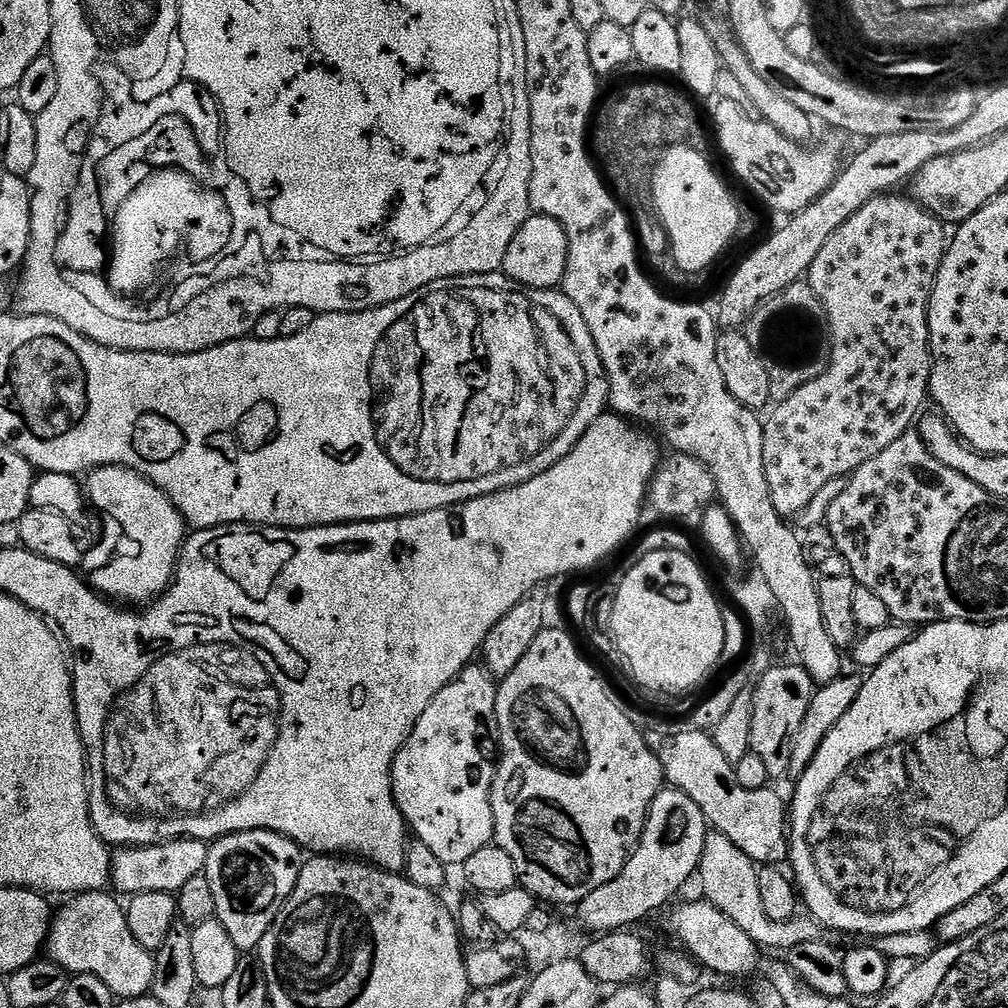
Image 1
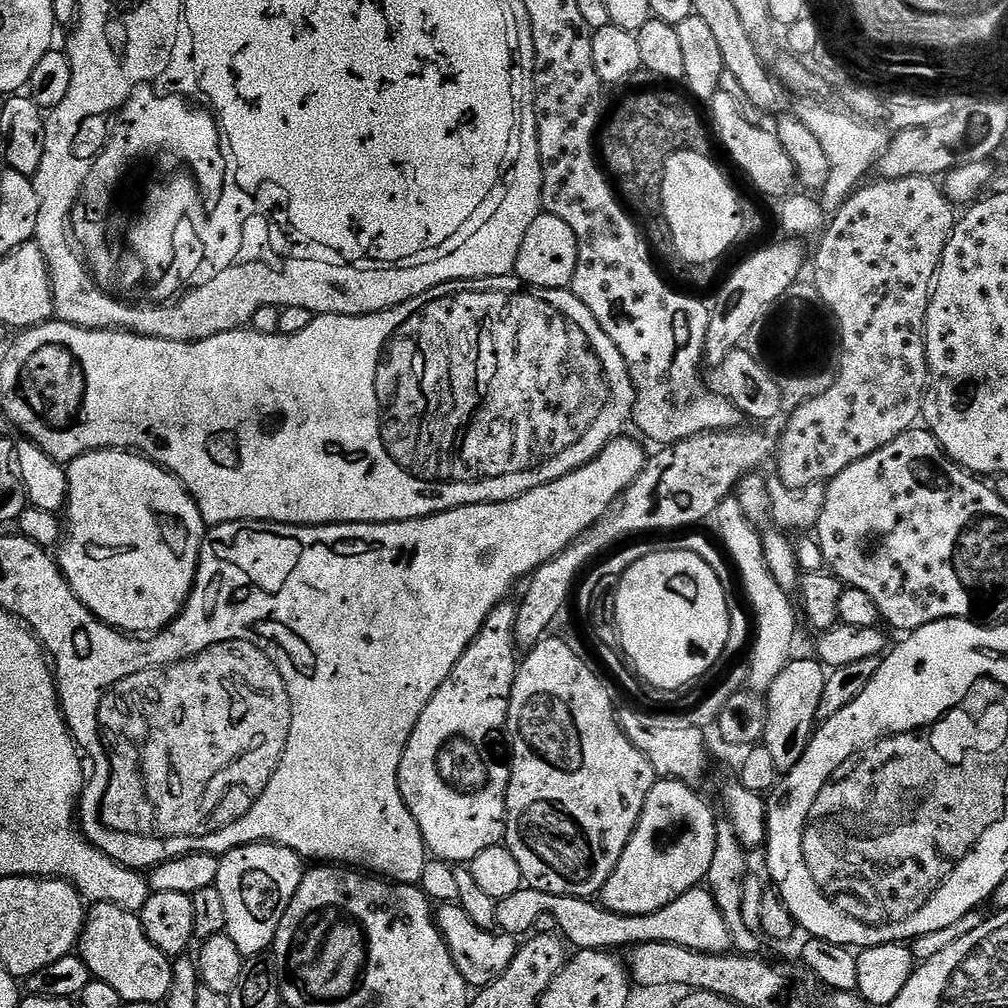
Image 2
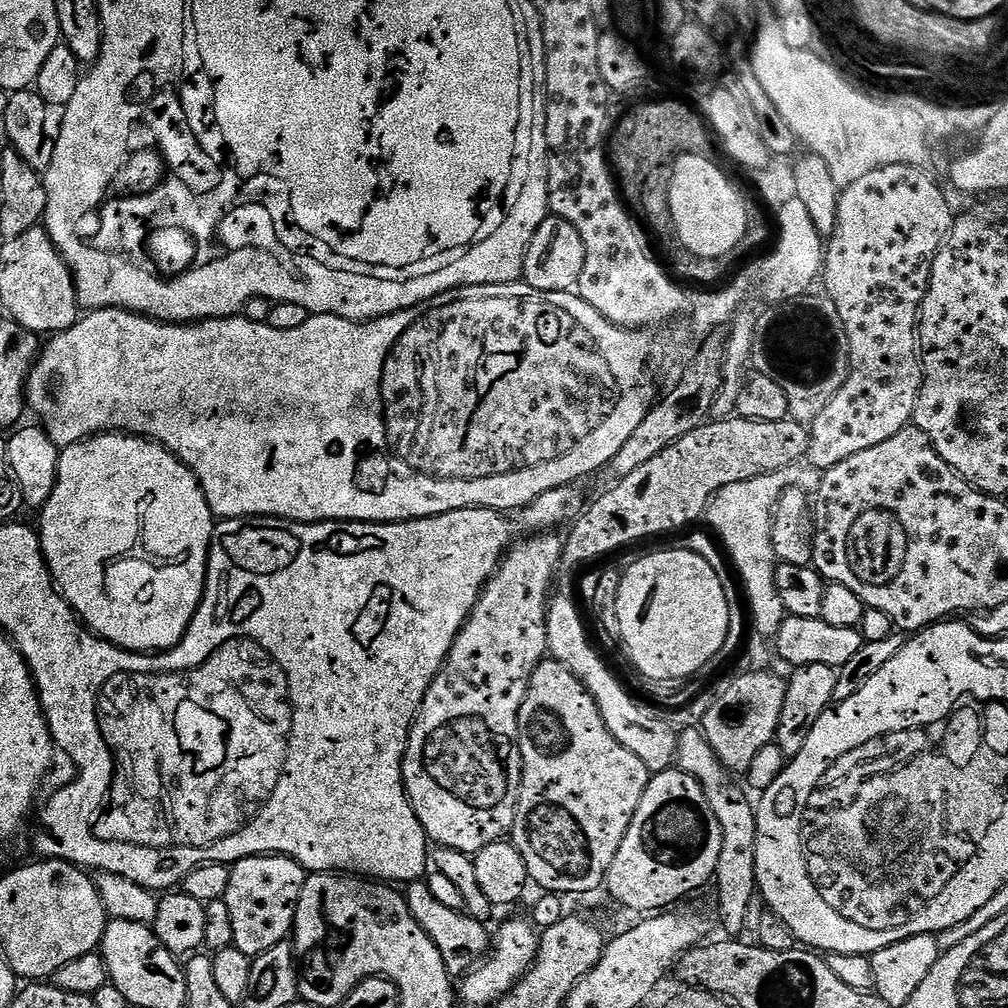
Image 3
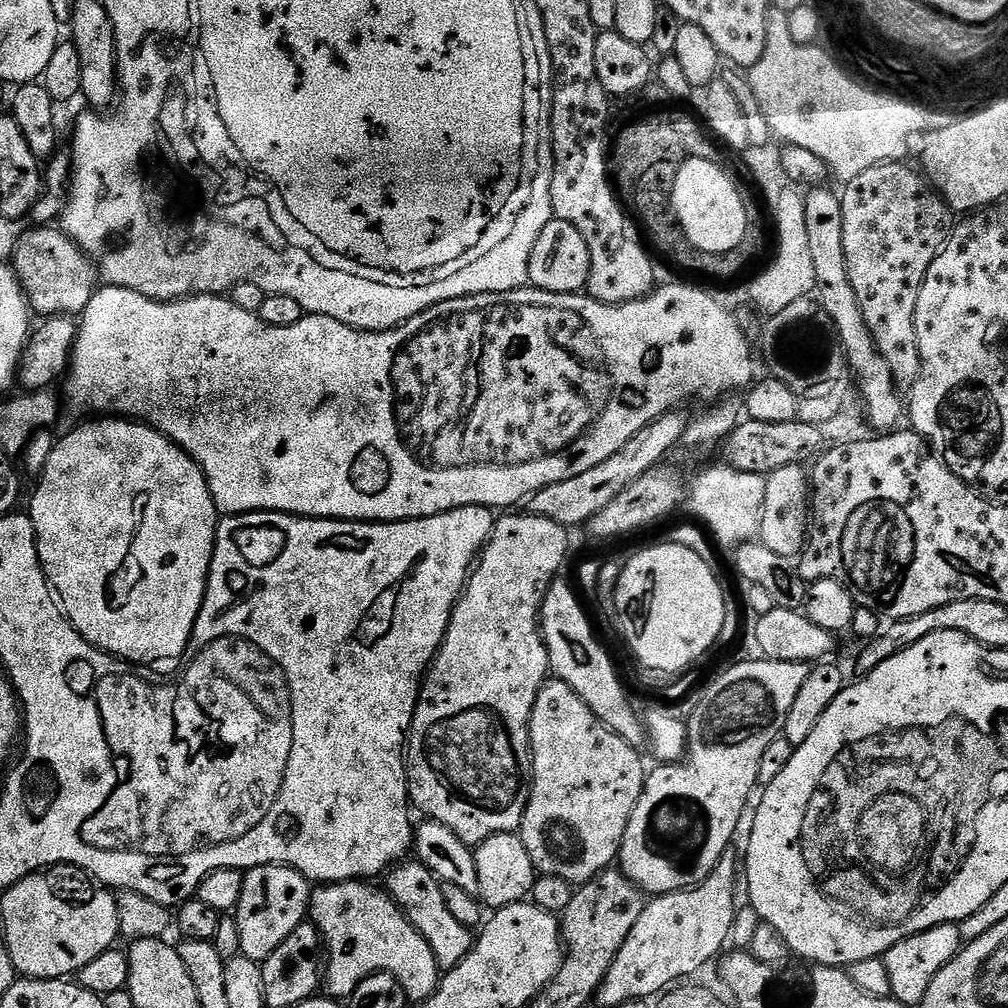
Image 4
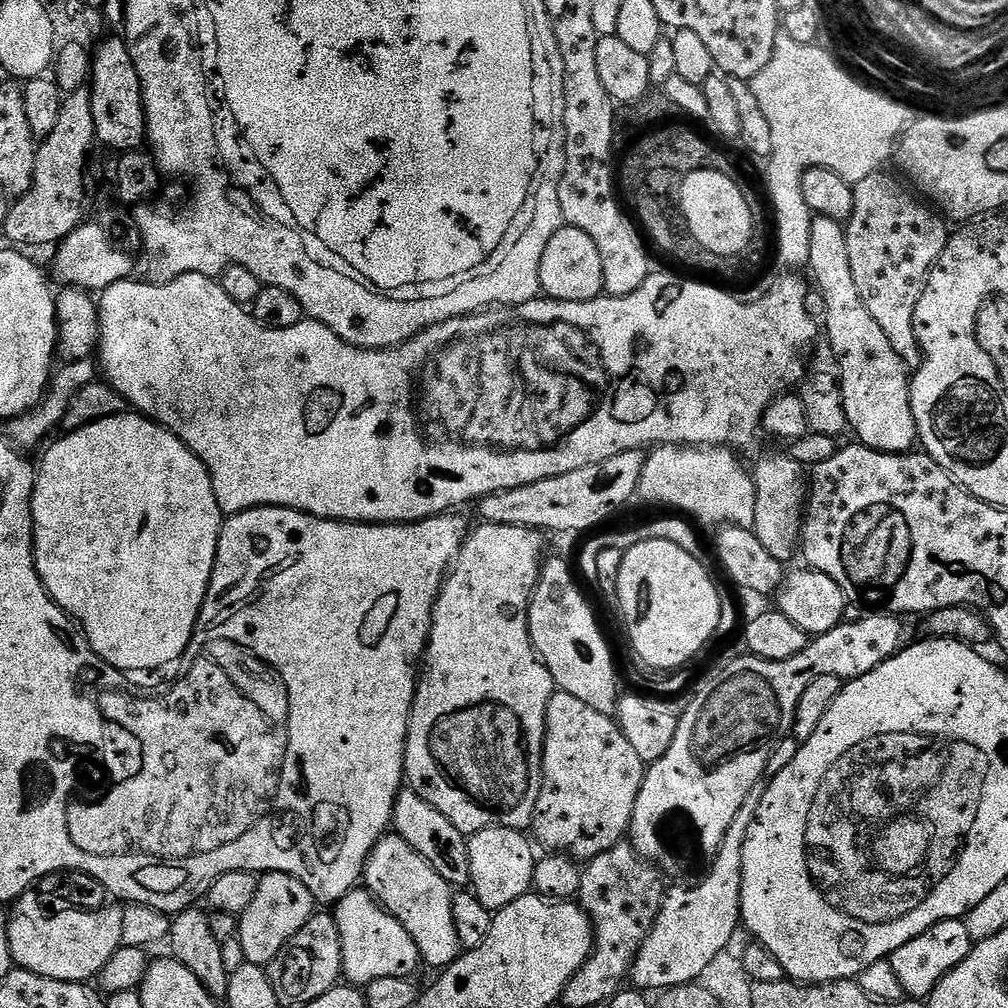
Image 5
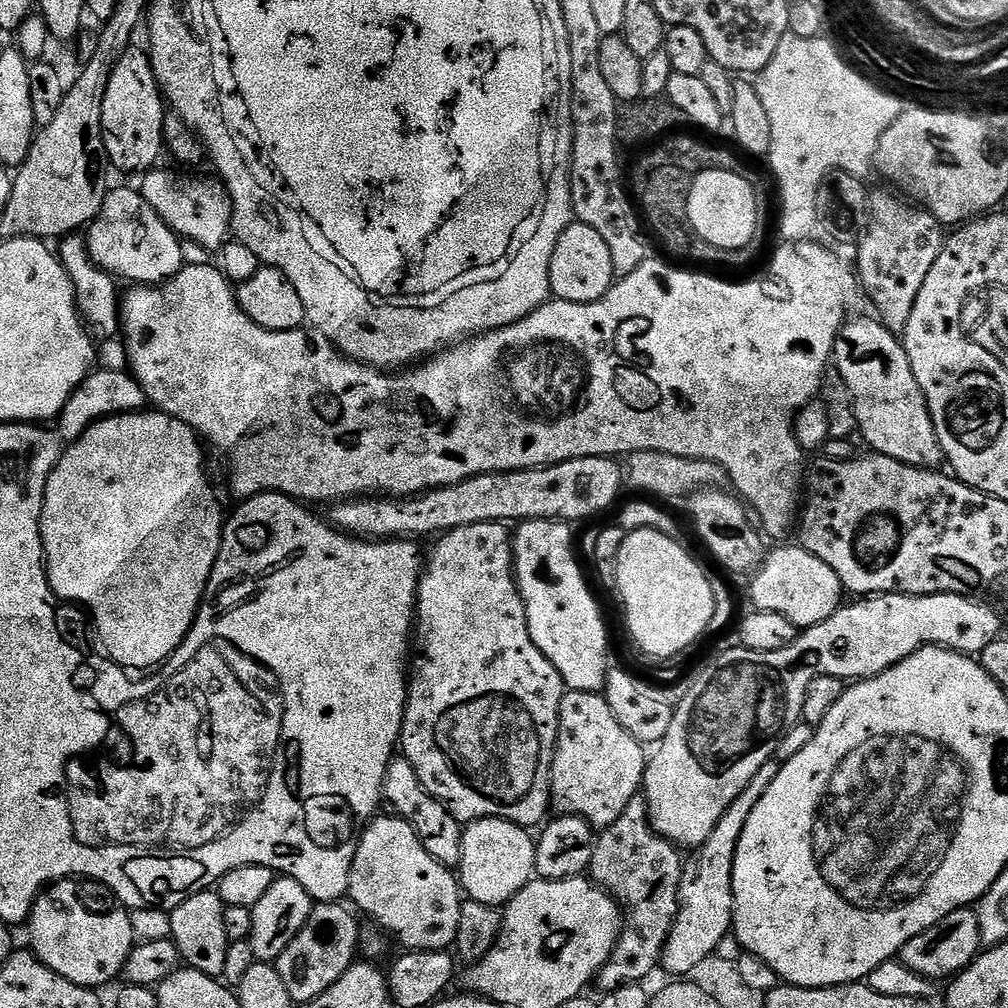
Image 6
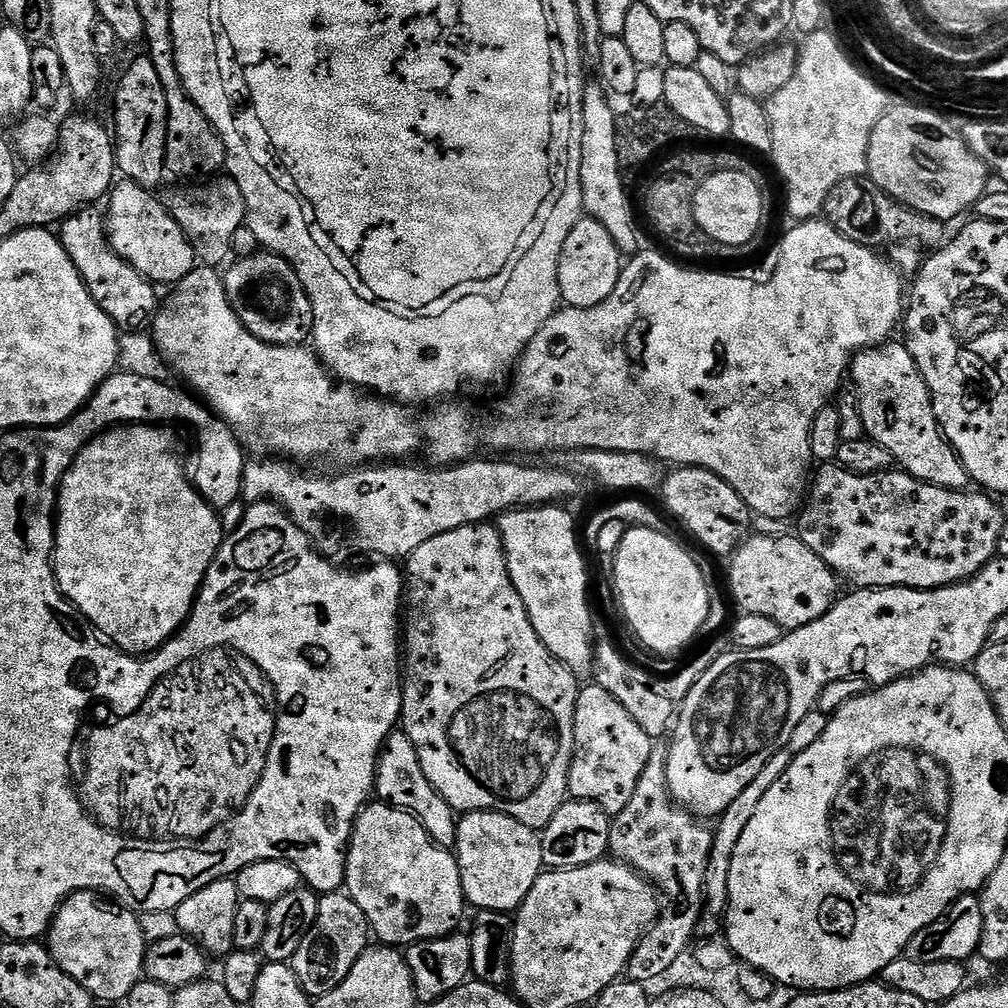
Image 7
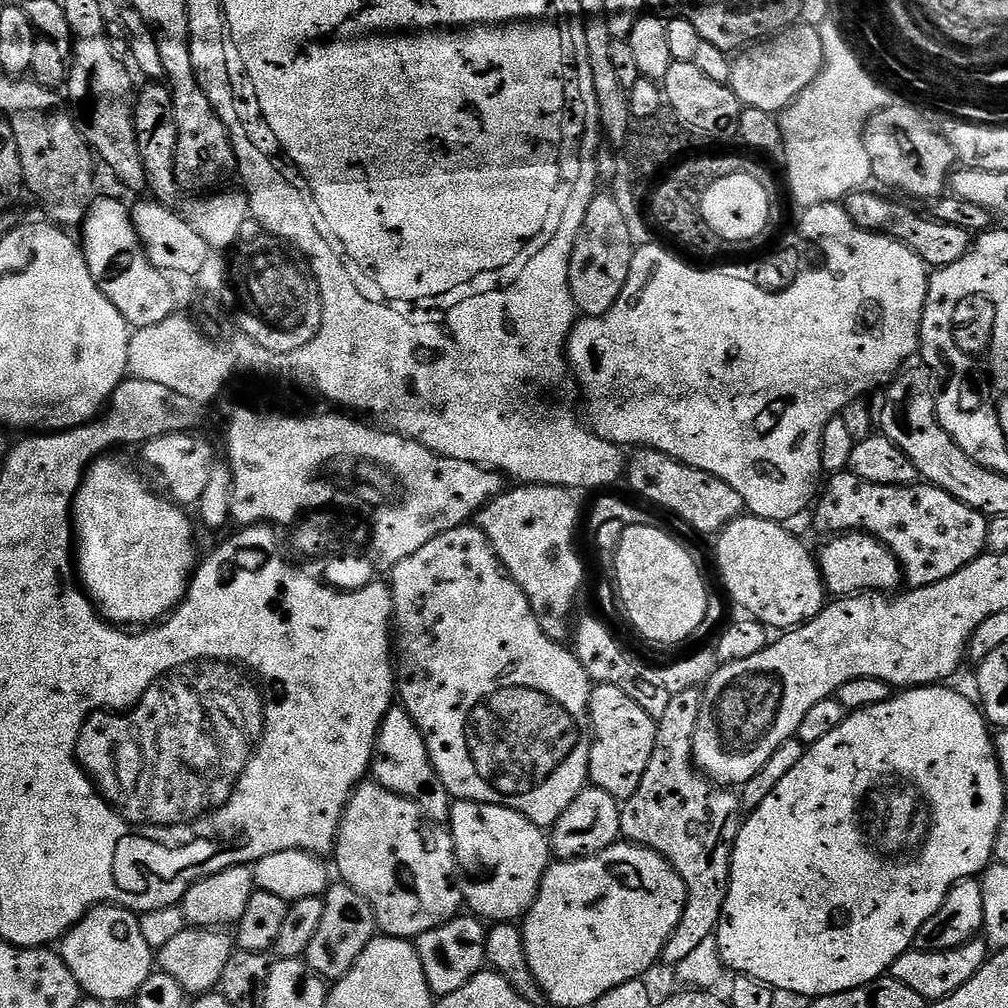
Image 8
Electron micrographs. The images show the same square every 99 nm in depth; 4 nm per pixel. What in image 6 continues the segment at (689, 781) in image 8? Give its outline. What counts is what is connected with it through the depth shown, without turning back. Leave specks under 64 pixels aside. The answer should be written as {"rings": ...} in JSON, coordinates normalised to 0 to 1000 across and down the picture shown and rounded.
{"rings":[[[635,788],[625,792],[613,815],[594,826],[585,862],[586,872],[617,895],[621,906],[621,916],[611,941],[589,973],[596,985],[634,976],[641,966],[656,959],[659,939],[675,906],[677,878],[680,876],[675,849],[676,842],[647,821],[643,813],[643,795]]]}

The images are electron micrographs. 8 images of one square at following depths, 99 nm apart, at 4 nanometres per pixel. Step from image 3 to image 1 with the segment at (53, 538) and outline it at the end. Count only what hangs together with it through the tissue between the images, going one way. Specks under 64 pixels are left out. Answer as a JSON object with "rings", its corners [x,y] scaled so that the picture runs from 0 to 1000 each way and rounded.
{"rings":[[[93,464],[86,469],[85,476],[85,492],[90,503],[92,500],[104,512],[103,533],[99,541],[82,553],[81,563],[84,563],[82,566],[87,578],[100,591],[123,601],[143,601],[154,596],[166,587],[175,570],[175,560],[179,557],[179,548],[185,535],[182,510],[160,484],[128,464]]]}

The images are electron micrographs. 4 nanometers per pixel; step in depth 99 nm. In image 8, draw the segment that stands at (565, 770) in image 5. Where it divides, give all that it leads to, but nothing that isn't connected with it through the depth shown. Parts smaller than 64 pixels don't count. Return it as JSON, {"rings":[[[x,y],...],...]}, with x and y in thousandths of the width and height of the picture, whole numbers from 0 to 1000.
{"rings":[[[591,679],[588,682],[583,697],[587,731],[583,757],[586,781],[601,784],[601,788],[616,796],[626,792],[629,784],[633,784],[633,776],[637,776],[637,768],[641,768],[641,760],[645,760],[645,748],[649,748],[651,715],[629,692],[617,688],[613,681]]]}

